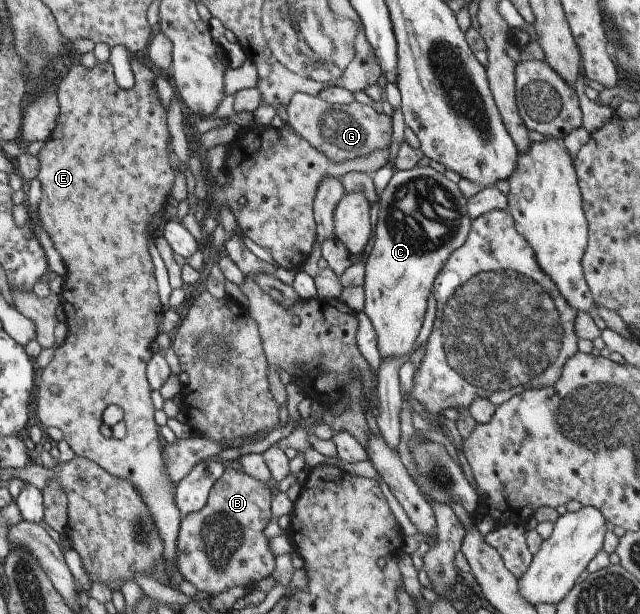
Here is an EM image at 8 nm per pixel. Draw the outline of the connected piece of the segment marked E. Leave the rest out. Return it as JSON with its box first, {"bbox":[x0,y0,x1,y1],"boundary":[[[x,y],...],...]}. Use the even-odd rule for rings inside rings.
{"bbox":[36,60,180,571],"boundary":[[[131,60],[131,70],[134,74],[135,84],[133,88],[122,89],[114,79],[114,69],[109,61],[96,64],[92,69],[84,66],[65,67],[62,77],[59,79],[56,87],[57,101],[60,112],[56,119],[56,126],[52,130],[51,135],[47,138],[46,144],[40,152],[38,152],[38,160],[40,160],[40,171],[38,172],[38,180],[42,184],[42,197],[39,203],[39,219],[42,222],[42,228],[48,232],[54,248],[64,261],[66,274],[64,275],[64,285],[61,292],[61,304],[64,307],[66,317],[65,324],[68,325],[68,336],[64,340],[64,344],[56,350],[52,362],[39,369],[37,373],[36,389],[38,397],[36,398],[36,414],[40,424],[46,427],[55,426],[62,432],[63,439],[70,445],[75,452],[75,456],[88,458],[98,466],[101,466],[106,472],[116,476],[116,478],[124,478],[130,480],[132,486],[136,488],[136,492],[140,494],[142,502],[146,504],[146,508],[152,514],[152,520],[158,528],[158,534],[164,542],[164,563],[163,571],[175,560],[177,550],[177,536],[180,528],[180,511],[174,504],[174,488],[172,486],[172,478],[166,470],[166,462],[162,458],[162,447],[160,447],[160,430],[154,421],[154,405],[150,396],[151,386],[147,379],[147,366],[152,358],[152,342],[158,334],[158,318],[164,313],[162,310],[162,302],[158,296],[157,280],[155,277],[155,266],[148,250],[148,240],[152,235],[150,231],[150,216],[156,216],[160,210],[166,208],[168,197],[171,195],[172,186],[174,186],[174,178],[176,178],[170,158],[168,158],[168,144],[170,144],[170,133],[168,132],[168,116],[167,110],[160,104],[158,94],[156,94],[156,85],[154,72],[144,66],[140,60]],[[116,404],[124,410],[124,422],[126,422],[126,436],[122,439],[106,438],[100,432],[102,425],[102,414],[104,410]]]}

